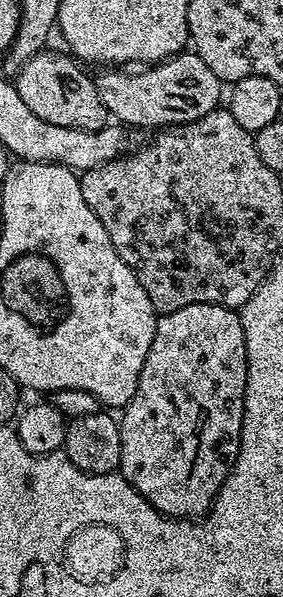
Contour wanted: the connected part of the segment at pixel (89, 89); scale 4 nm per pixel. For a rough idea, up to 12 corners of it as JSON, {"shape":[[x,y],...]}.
{"shape":[[47,48],[19,66],[20,100],[60,128],[108,115],[83,63]]}

